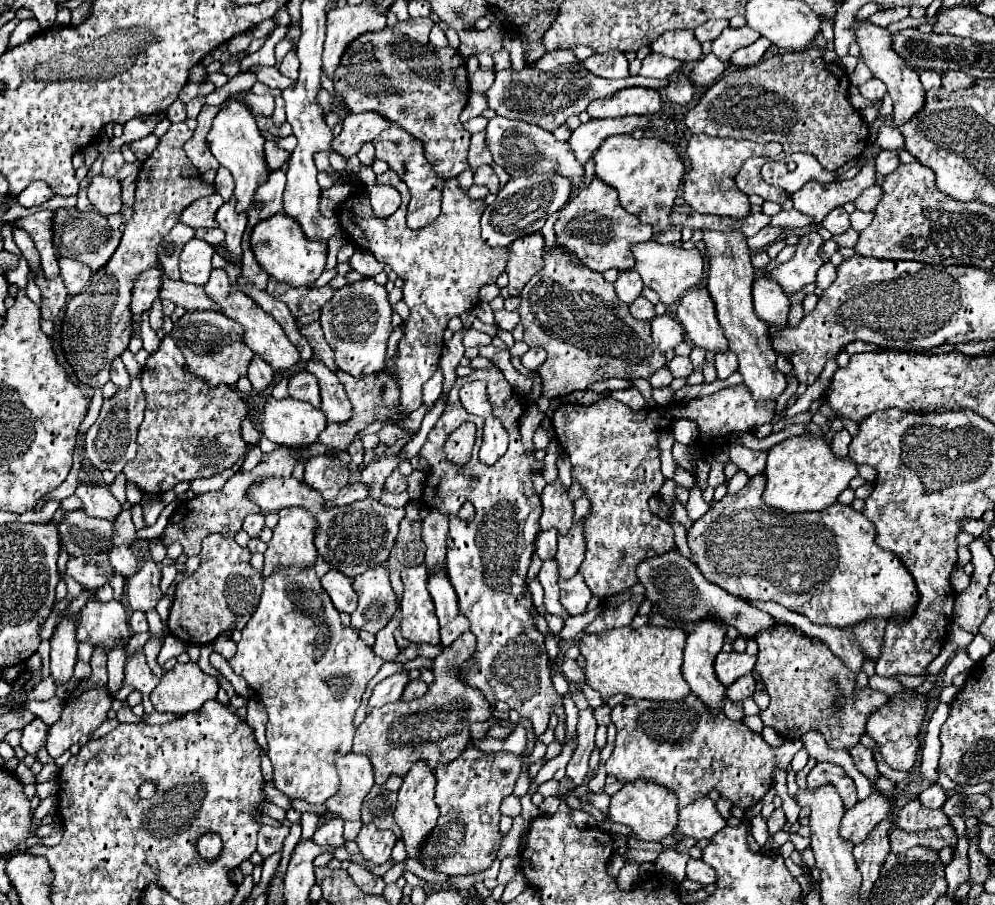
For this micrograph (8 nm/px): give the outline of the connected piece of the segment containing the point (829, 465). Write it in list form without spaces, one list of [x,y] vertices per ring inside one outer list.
[[[800,435],[790,437],[778,445],[774,445],[768,453],[764,477],[766,489],[762,493],[762,501],[770,507],[776,507],[786,513],[802,513],[802,511],[822,511],[836,503],[838,495],[848,487],[850,479],[856,477],[856,463],[840,457],[834,457],[830,445],[820,435]]]

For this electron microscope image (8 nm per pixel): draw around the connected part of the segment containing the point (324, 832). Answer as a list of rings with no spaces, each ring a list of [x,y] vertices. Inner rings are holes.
[[[334,815],[332,819],[328,819],[324,825],[320,825],[314,833],[314,843],[318,843],[320,847],[340,847],[344,843],[344,835],[342,835],[342,827],[344,827],[344,821],[342,817]]]

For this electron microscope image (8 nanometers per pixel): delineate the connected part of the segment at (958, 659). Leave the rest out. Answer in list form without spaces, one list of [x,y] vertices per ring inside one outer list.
[[[964,649],[958,651],[958,653],[950,659],[950,663],[946,665],[946,669],[944,669],[944,677],[942,677],[944,687],[950,687],[950,685],[952,685],[952,679],[954,679],[958,673],[968,671],[972,665],[974,665],[974,661],[968,657],[968,653],[966,653]]]

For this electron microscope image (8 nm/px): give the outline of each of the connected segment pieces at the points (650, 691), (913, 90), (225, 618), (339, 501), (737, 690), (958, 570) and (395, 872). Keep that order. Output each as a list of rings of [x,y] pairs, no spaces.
[[[622,627],[606,633],[584,635],[580,641],[580,653],[586,657],[586,679],[604,701],[614,693],[624,693],[632,699],[652,701],[680,701],[692,691],[682,677],[682,653],[686,645],[686,633],[678,627],[650,627],[640,629]]]
[[[854,19],[854,35],[860,47],[860,59],[868,65],[874,77],[878,77],[880,81],[888,85],[888,95],[892,97],[894,109],[892,114],[894,122],[895,117],[897,117],[897,124],[898,119],[903,119],[903,123],[910,121],[926,103],[926,91],[918,79],[918,73],[908,69],[906,63],[894,51],[890,51],[890,31],[888,29],[876,27],[868,19]]]
[[[218,533],[208,535],[202,541],[200,567],[192,577],[176,585],[174,603],[170,607],[168,627],[174,637],[190,645],[212,643],[218,633],[242,629],[250,619],[250,613],[258,607],[262,593],[262,573],[250,565],[250,549],[240,547],[234,539],[220,537]]]
[[[358,481],[358,483],[346,485],[346,489],[342,489],[342,493],[338,493],[338,497],[334,501],[328,501],[326,505],[348,505],[358,499],[366,499],[368,495],[370,495],[370,487]]]
[[[744,675],[744,677],[740,677],[738,681],[734,681],[734,683],[726,689],[726,695],[728,695],[728,699],[734,701],[734,703],[744,703],[748,697],[752,697],[754,687],[756,687],[754,677],[752,677],[752,675]]]
[[[956,565],[954,571],[952,571],[952,575],[950,575],[950,581],[952,581],[952,587],[954,587],[956,591],[962,591],[962,589],[966,589],[966,585],[970,583],[970,577],[964,573],[964,569],[962,569],[960,565]]]
[[[398,863],[389,869],[383,876],[383,880],[386,884],[395,884],[397,880],[405,872],[405,866],[403,863]]]

